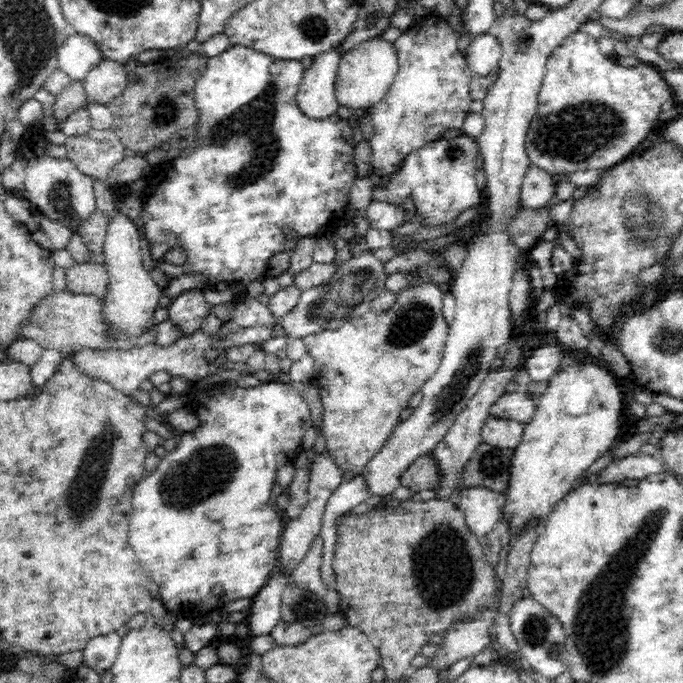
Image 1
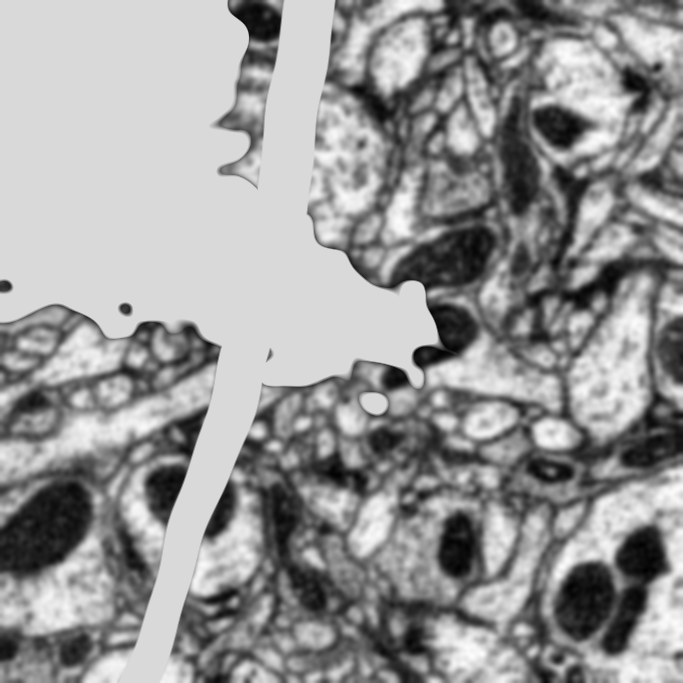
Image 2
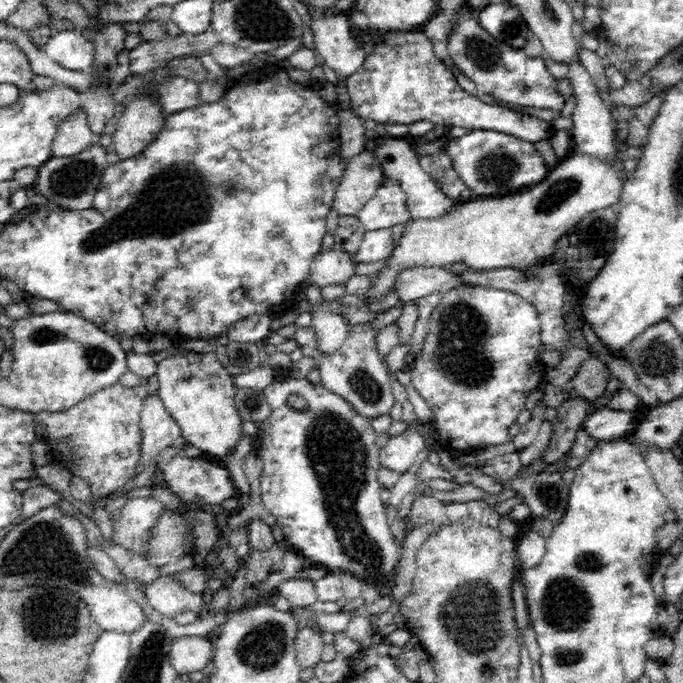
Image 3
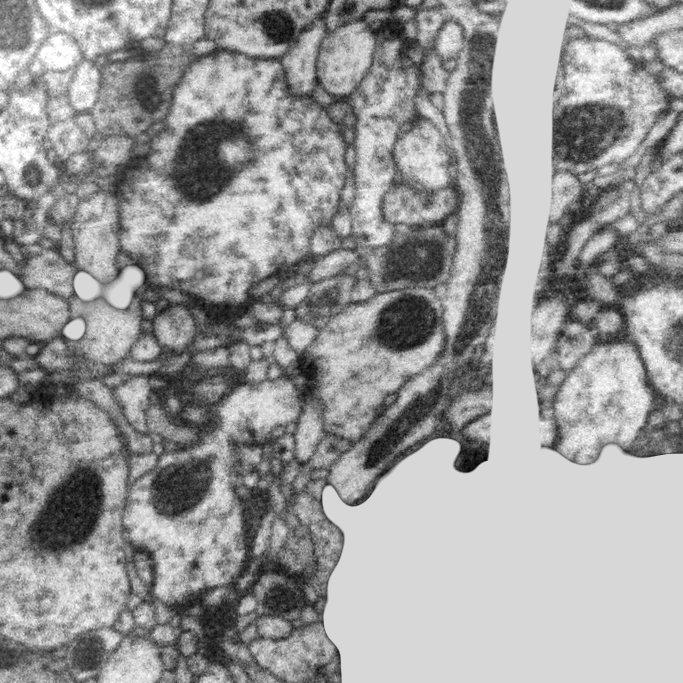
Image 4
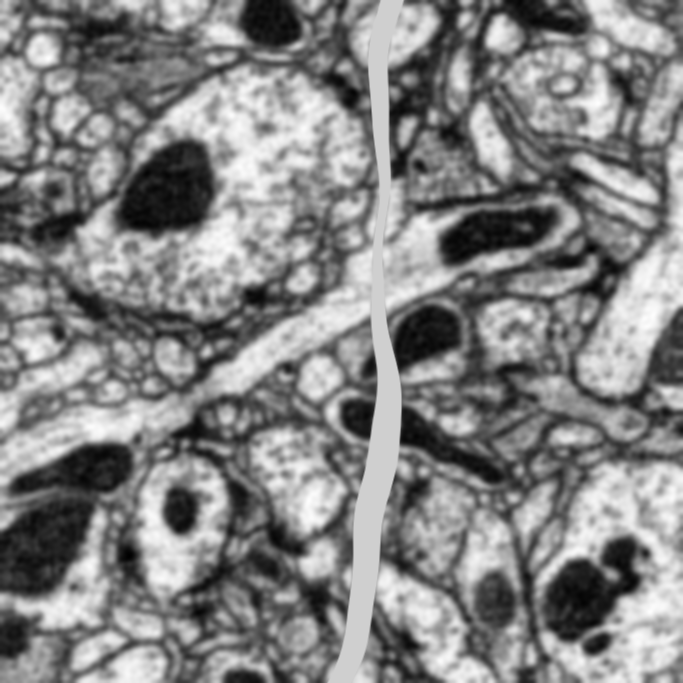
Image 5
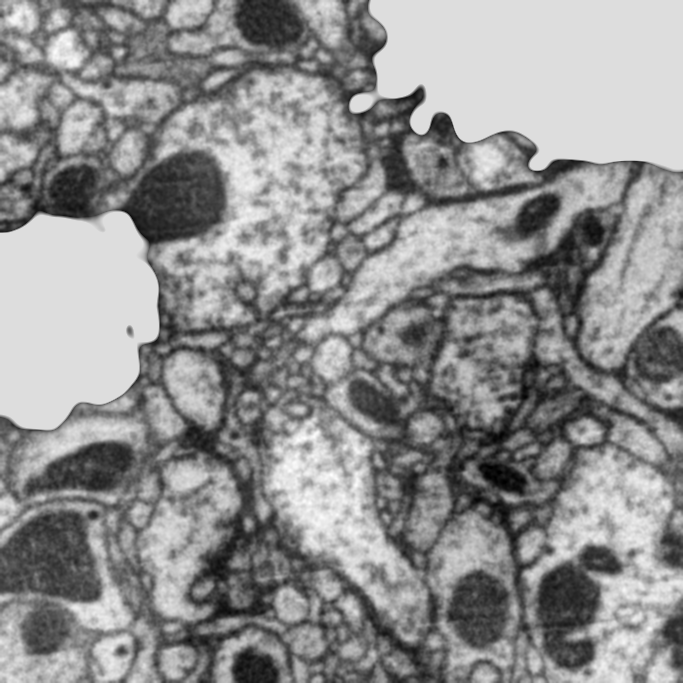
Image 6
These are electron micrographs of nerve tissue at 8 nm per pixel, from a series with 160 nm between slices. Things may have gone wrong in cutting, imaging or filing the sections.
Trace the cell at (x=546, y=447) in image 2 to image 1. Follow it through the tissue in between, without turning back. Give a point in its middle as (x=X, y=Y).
(x=501, y=433)

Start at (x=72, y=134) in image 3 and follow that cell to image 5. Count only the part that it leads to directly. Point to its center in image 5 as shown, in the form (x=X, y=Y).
(x=70, y=111)

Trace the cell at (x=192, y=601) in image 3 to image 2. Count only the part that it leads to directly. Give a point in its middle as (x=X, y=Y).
(x=215, y=532)

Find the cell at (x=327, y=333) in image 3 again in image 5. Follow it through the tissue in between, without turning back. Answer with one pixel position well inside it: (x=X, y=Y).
(x=321, y=375)

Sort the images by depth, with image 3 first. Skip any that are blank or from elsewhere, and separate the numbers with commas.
3, 6, 5, 2, 4, 1

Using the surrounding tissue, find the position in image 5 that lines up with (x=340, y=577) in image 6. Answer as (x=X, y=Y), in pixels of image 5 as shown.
(x=329, y=576)

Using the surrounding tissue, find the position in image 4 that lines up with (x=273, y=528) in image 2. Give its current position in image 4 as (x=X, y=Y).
(x=240, y=523)

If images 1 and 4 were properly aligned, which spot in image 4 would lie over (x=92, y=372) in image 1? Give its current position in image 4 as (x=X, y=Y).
(x=80, y=370)

